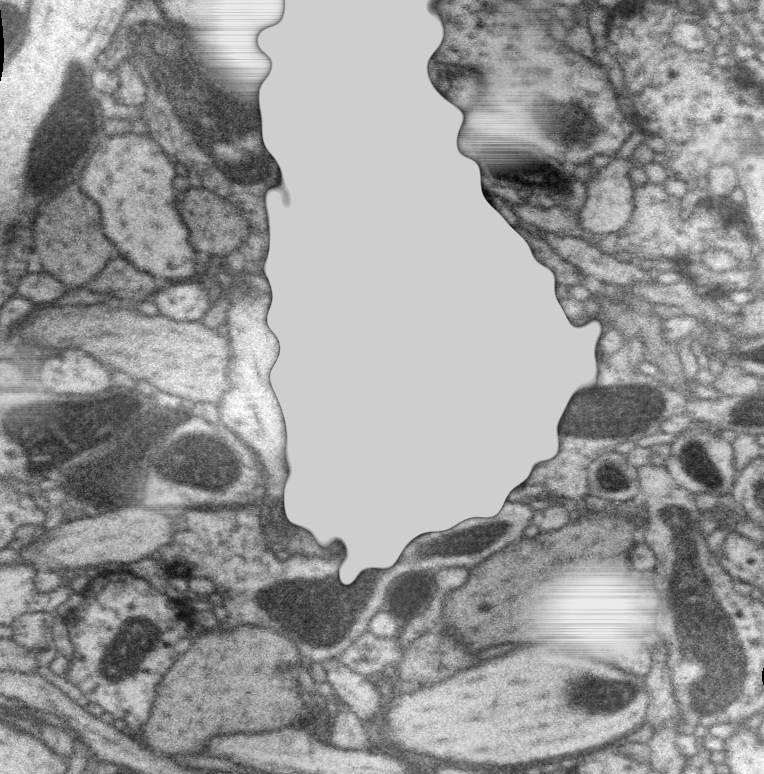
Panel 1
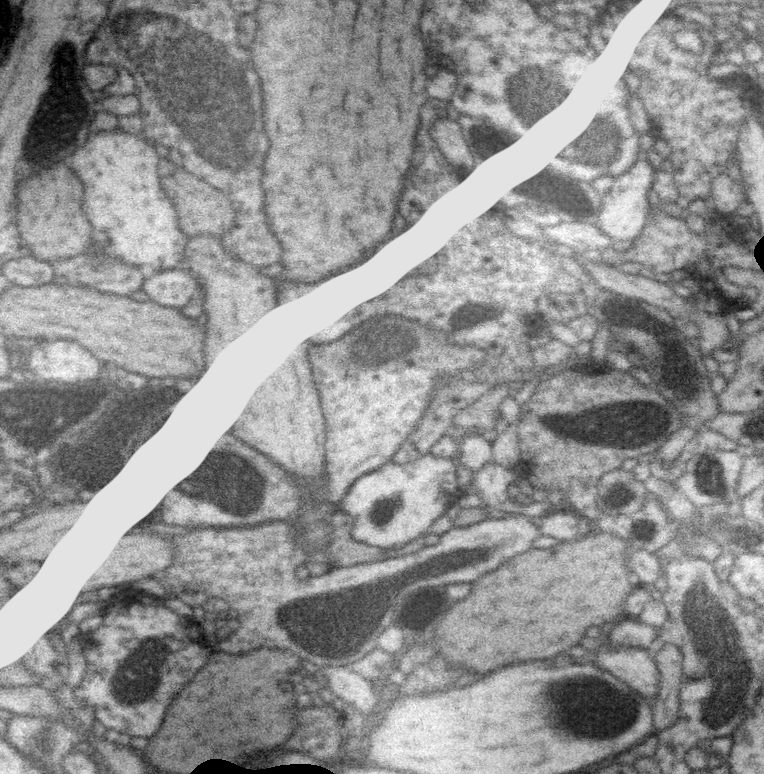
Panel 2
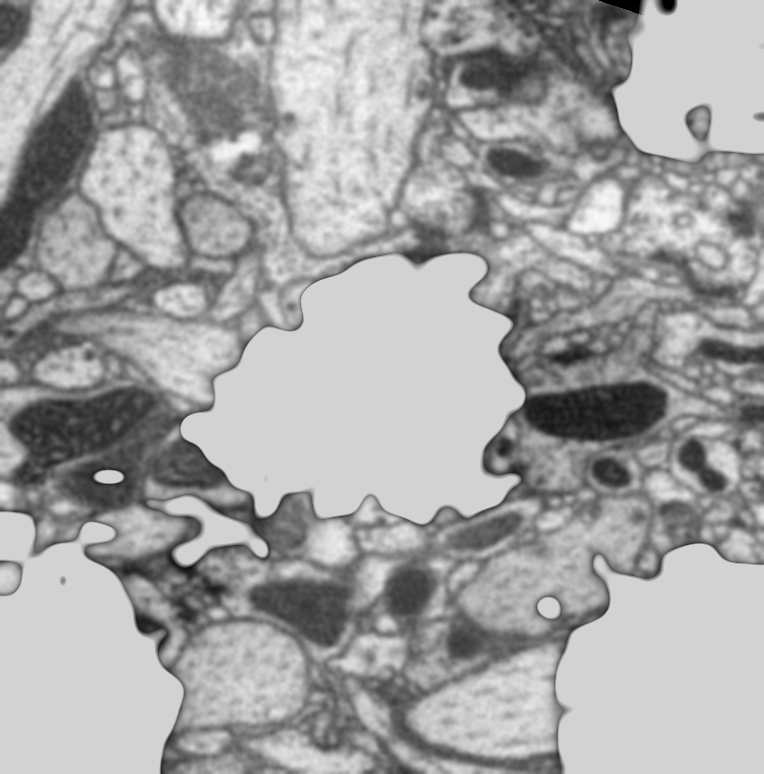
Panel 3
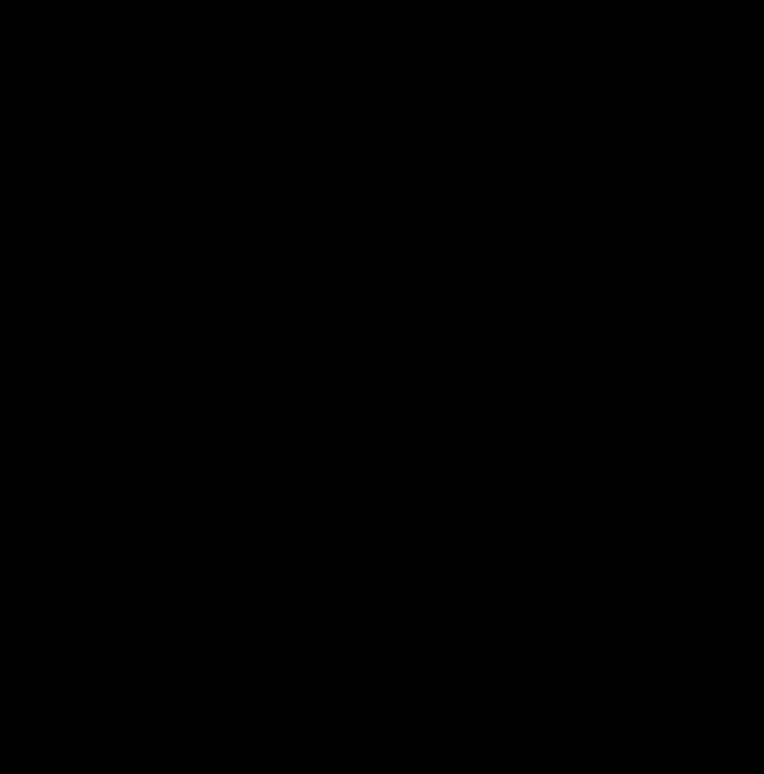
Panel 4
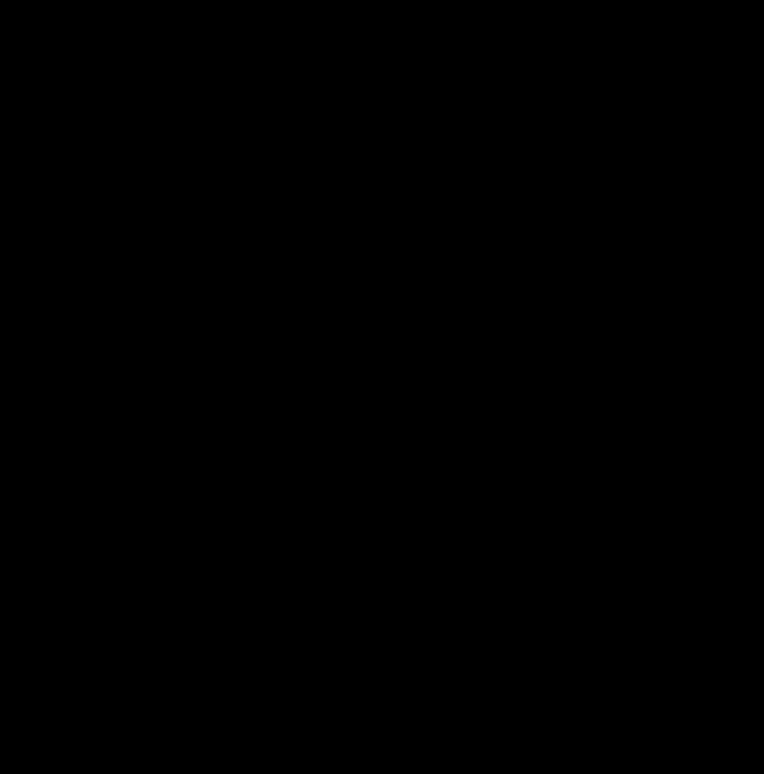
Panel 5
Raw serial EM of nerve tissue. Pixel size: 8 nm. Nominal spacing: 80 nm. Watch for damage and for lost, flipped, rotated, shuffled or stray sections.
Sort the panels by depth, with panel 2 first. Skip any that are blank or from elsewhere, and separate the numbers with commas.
2, 1, 3

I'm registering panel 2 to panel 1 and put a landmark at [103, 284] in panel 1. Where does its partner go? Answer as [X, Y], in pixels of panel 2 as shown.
[88, 268]

